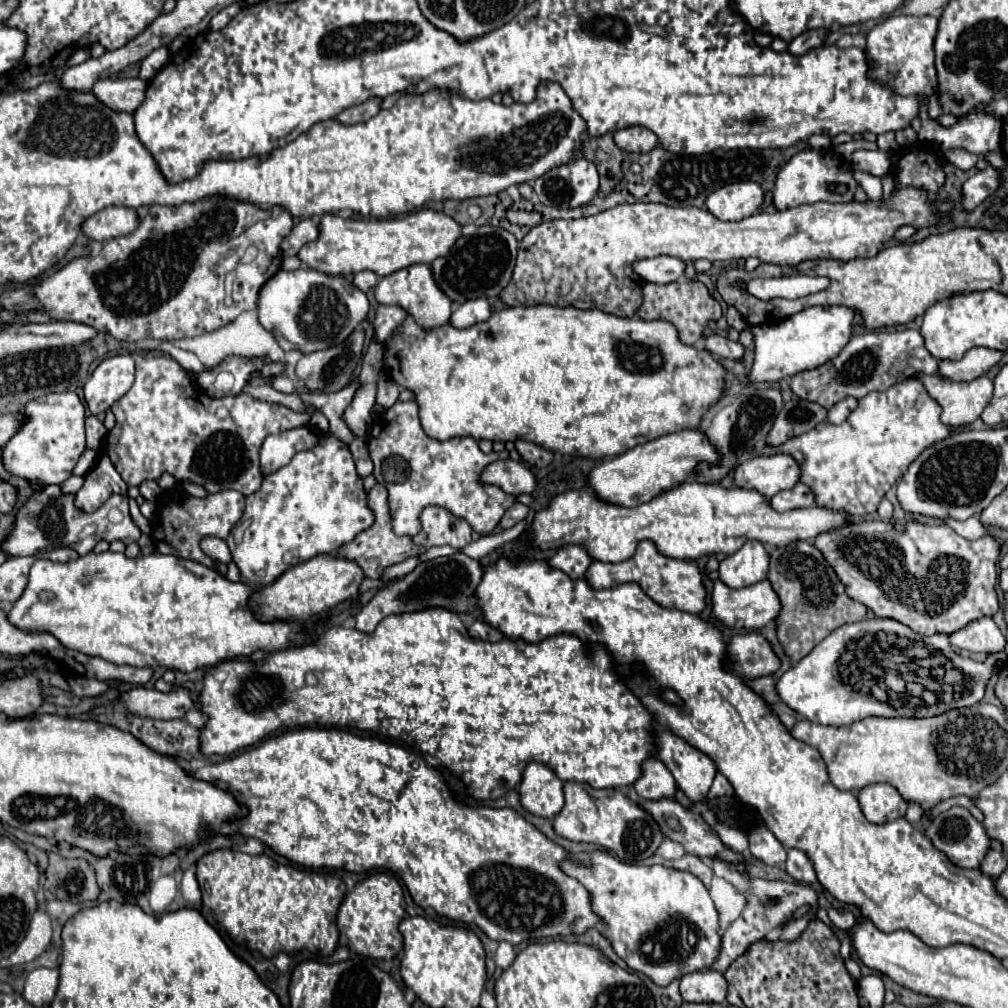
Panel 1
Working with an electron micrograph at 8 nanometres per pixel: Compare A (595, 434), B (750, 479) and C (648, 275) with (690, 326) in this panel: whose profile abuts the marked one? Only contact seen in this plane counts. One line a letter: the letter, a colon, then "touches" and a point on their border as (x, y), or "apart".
A: touches (672, 325)
B: apart
C: touches (663, 283)

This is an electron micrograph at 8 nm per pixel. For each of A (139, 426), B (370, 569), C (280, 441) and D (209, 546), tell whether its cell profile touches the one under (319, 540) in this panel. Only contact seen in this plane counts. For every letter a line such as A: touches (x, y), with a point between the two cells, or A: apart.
A: touches (258, 488)
B: touches (367, 527)
C: touches (292, 458)
D: touches (228, 549)

